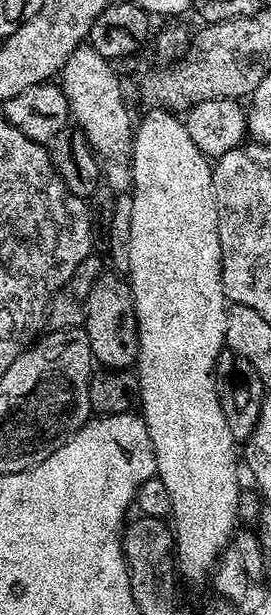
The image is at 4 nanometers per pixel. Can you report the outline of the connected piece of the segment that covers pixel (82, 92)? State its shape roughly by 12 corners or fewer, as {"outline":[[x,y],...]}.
{"outline":[[80,46],[57,80],[102,179],[131,186],[133,120],[116,65]]}

